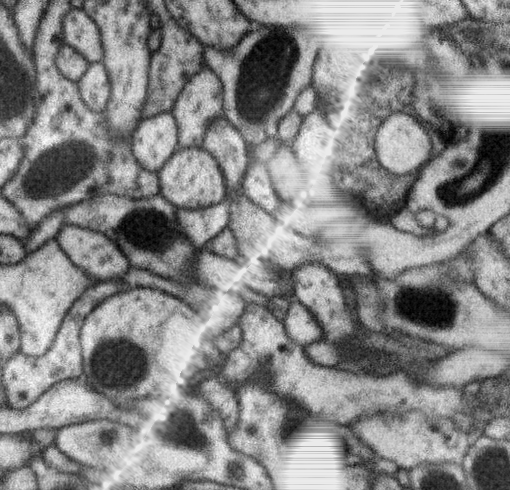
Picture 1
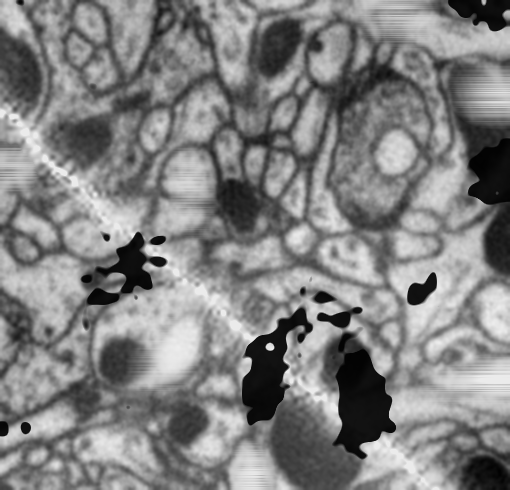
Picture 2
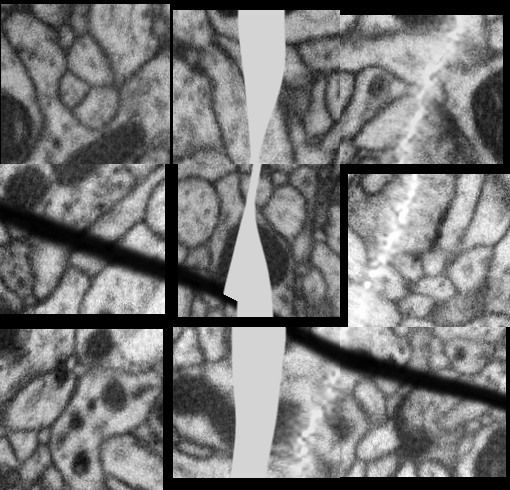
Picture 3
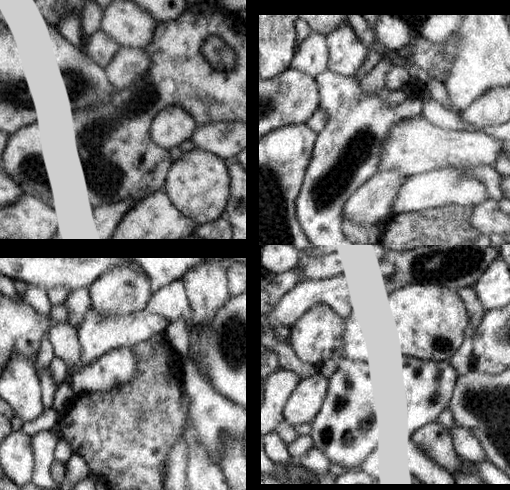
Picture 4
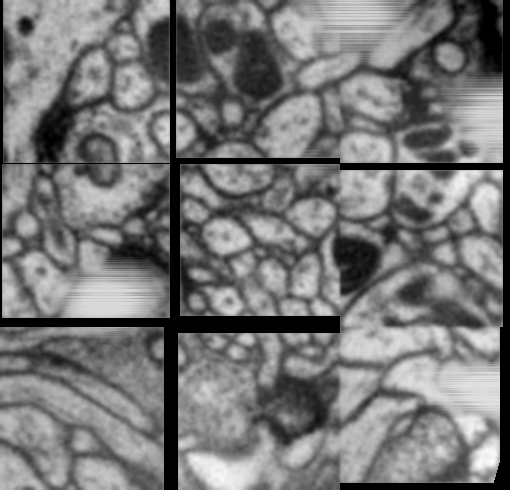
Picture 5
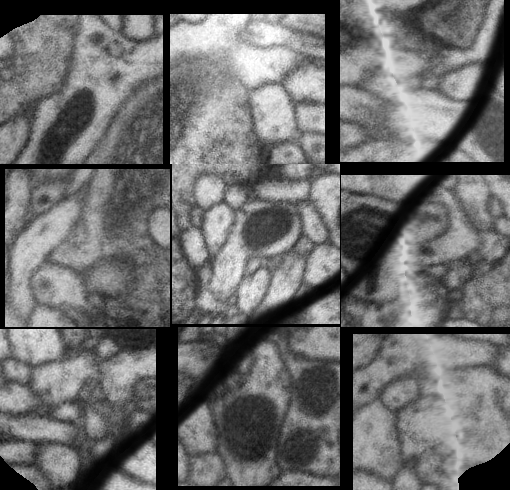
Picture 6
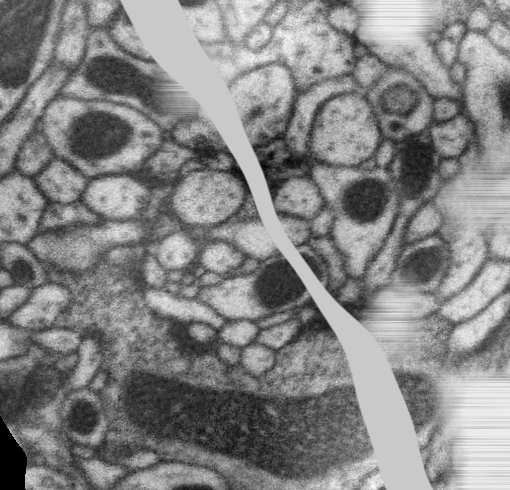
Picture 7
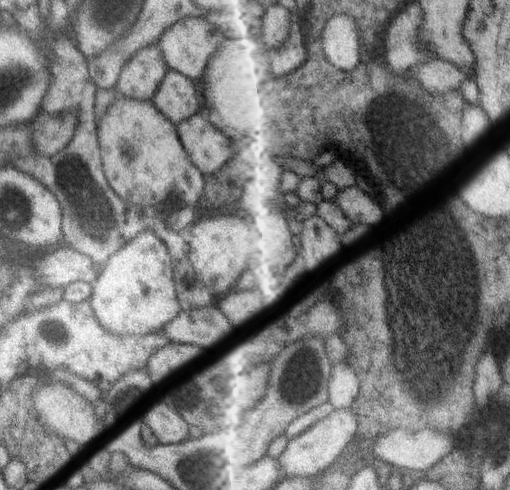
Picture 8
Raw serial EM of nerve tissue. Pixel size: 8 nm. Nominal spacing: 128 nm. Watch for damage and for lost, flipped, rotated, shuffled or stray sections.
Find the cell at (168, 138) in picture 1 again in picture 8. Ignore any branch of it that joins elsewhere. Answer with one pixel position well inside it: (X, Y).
(204, 146)

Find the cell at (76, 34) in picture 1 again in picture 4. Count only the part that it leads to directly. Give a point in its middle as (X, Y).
(126, 23)

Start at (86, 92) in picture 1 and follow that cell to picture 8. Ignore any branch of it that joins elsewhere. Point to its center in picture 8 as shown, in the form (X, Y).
(178, 98)

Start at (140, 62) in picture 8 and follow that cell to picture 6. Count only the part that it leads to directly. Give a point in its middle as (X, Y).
(208, 471)

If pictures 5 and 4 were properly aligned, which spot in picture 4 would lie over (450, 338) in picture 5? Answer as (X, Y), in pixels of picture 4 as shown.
(310, 238)

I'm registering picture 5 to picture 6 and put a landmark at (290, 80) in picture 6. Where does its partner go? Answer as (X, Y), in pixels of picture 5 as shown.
(359, 406)

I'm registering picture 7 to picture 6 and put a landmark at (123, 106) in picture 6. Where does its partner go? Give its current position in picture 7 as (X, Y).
(274, 472)

